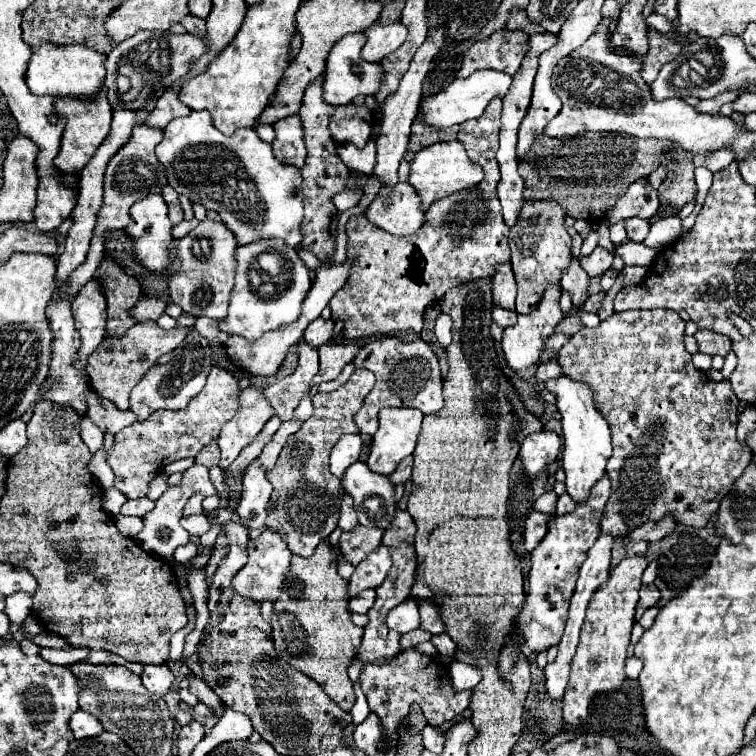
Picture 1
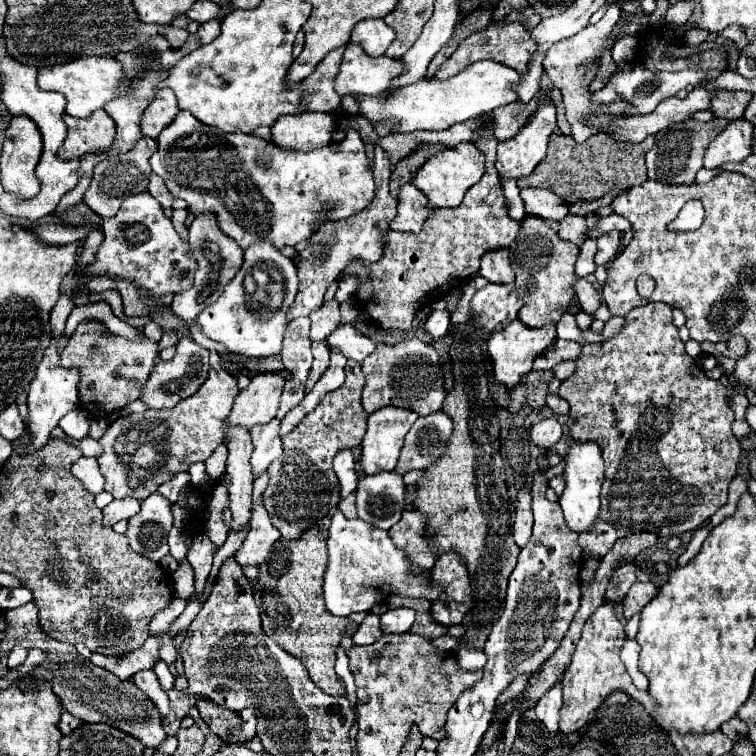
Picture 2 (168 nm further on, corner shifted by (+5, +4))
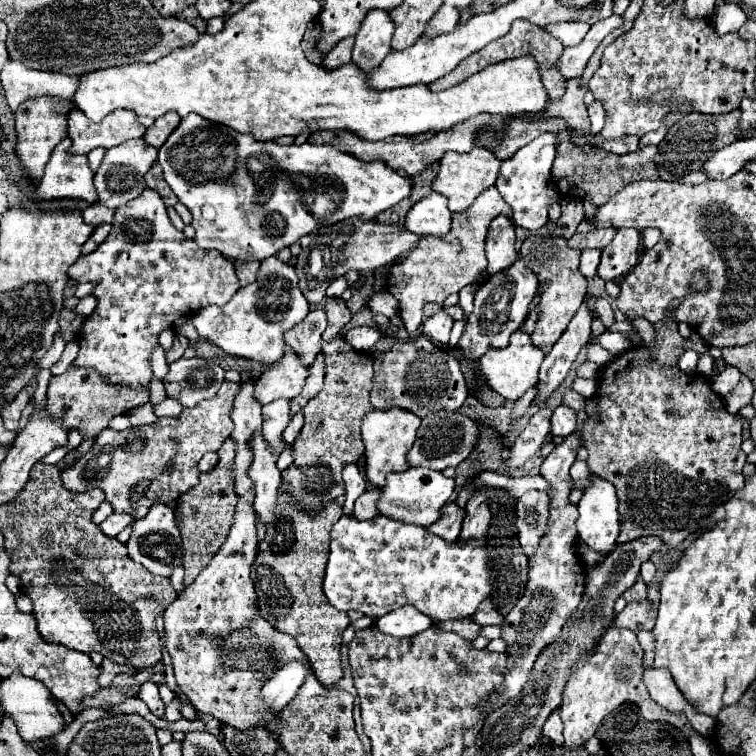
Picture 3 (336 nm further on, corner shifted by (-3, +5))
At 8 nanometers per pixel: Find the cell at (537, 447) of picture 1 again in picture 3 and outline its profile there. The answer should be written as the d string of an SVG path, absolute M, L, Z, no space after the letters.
M558 406L550 418L550 434L552 436L570 436L576 428L576 414L566 406Z

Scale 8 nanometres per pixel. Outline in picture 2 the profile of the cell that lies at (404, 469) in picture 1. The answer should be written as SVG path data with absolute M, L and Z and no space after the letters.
M444 411L418 417L418 421L406 435L396 471L404 475L412 469L428 469L440 457L446 455L450 435L452 435L452 421Z

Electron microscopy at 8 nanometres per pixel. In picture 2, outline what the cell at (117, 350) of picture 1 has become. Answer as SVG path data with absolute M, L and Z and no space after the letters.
M84 321L76 333L70 337L68 347L62 351L62 365L78 367L80 369L80 383L78 383L78 399L82 401L82 409L88 413L110 415L132 401L142 397L142 389L150 369L154 369L158 357L158 343L144 337L144 341L124 339L106 329L102 321Z

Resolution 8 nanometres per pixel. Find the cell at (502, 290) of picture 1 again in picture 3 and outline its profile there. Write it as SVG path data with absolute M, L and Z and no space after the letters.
M498 216L490 224L488 240L486 240L486 258L488 258L488 276L506 270L512 266L518 258L518 252L514 248L514 224Z

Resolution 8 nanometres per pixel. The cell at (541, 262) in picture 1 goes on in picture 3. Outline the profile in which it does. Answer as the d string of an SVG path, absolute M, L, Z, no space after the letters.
M528 236L522 242L520 258L536 274L538 284L542 288L540 302L538 302L540 314L532 332L532 342L540 346L544 352L550 352L550 348L558 342L558 338L562 336L562 332L566 330L568 322L574 318L574 314L578 312L586 296L586 278L578 270L580 250L570 248L566 238L560 238L560 236L542 236L542 238Z

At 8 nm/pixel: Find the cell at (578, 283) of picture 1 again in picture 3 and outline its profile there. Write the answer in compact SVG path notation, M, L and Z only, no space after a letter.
M598 296L596 302L594 302L594 312L596 312L596 316L602 320L602 324L604 324L606 328L614 322L614 308L610 306L608 298Z

